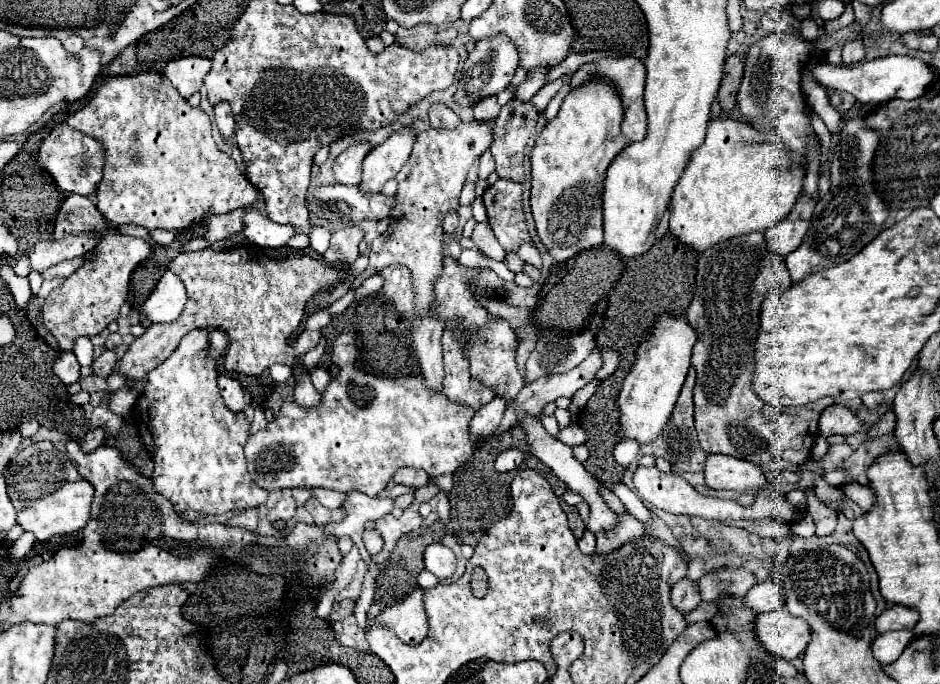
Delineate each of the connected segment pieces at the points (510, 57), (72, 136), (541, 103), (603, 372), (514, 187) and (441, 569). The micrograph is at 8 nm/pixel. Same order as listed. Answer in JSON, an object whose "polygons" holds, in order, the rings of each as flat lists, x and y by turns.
{"polygons":[[[495,36,493,40,481,40,481,44,477,44,475,50,467,56,463,70,459,72,459,88,453,96,453,102,465,108,465,106,475,106,483,98,499,94,511,84,515,68,517,68,517,48,509,44,507,36]],[[59,124,55,126,47,138,43,138,41,146,39,146,39,154,37,154,37,164,41,164,41,168,45,168,45,172,49,172,49,176,53,176,57,188,61,188,61,192,75,192,75,194,83,194,89,196,91,192,97,190,97,184,101,182,103,174,103,148,97,140,91,140,87,136,81,136,77,130,69,128,67,124]],[[565,74,565,76,561,76,561,78,557,78,555,82,551,82,551,84,545,84,535,96,533,96,533,104,535,104,535,108,537,108,537,112,541,114,543,110,545,110,545,106,549,104,549,100,563,88,563,84,565,82,569,82,571,80,571,74]],[[603,352,603,366,597,372,597,378,601,380,601,378,607,378,609,374,613,374,617,364,619,364,619,356,615,352]],[[501,178,493,186,489,186,483,194,483,202,495,238,505,250,513,250,513,252,517,250,523,238,529,240,521,194,523,194,521,184]],[[431,544,425,550,425,568,439,580,447,580,455,574,455,554,443,544]]]}

